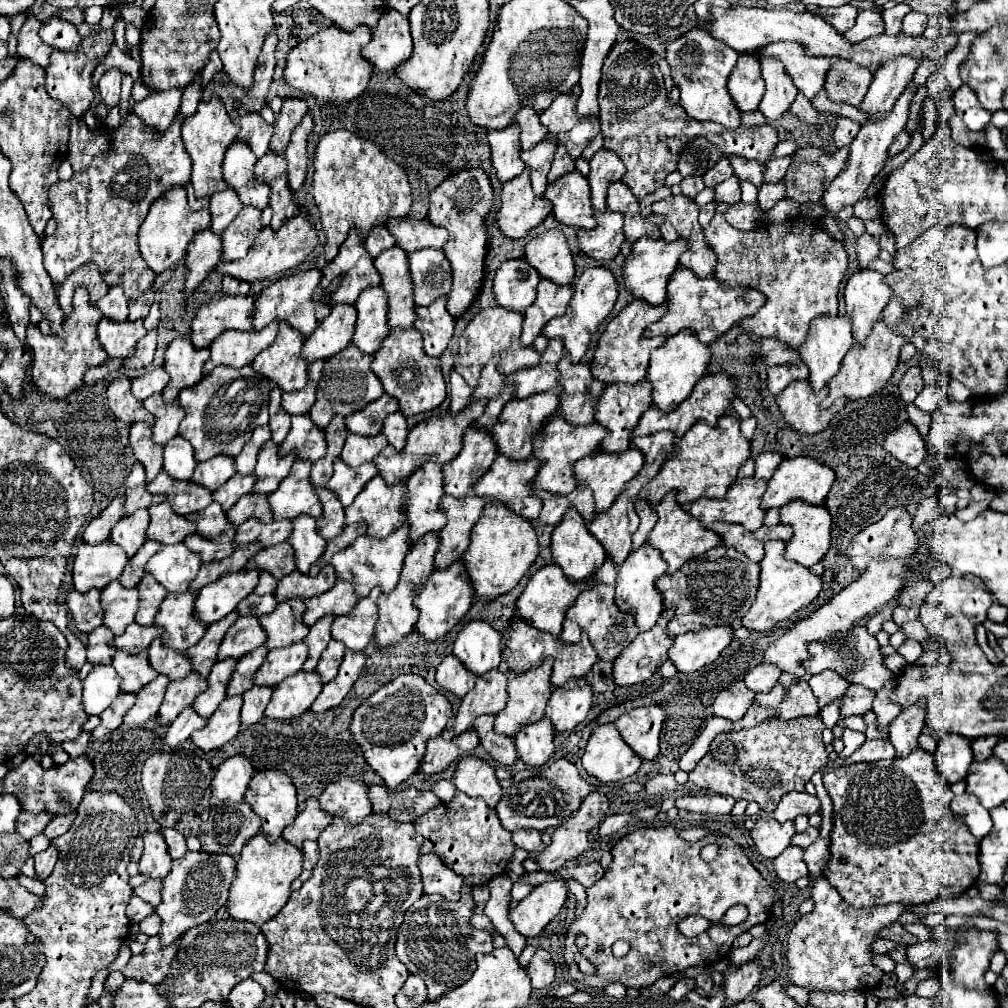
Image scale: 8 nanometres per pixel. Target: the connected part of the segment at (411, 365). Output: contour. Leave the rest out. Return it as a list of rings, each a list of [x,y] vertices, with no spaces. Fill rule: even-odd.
[[[415,329],[391,331],[387,335],[387,339],[383,341],[381,349],[373,355],[371,369],[379,377],[379,381],[383,383],[385,393],[391,395],[393,399],[397,399],[399,411],[405,417],[433,411],[447,397],[443,373],[441,373],[441,367],[439,367],[439,359],[431,359],[431,357],[425,355],[423,339],[421,339],[419,331],[415,331]]]

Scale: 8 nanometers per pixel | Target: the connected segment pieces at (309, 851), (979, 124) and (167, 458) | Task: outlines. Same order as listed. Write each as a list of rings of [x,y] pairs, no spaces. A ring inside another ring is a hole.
[[[307,841],[307,843],[303,843],[303,873],[299,875],[299,879],[301,881],[307,881],[309,877],[311,877],[311,871],[313,871],[313,867],[315,867],[315,863],[317,863],[317,843],[315,841]]]
[[[967,85],[959,87],[957,93],[953,95],[955,99],[955,113],[965,121],[965,125],[971,131],[983,131],[991,119],[991,113],[981,107],[975,91]]]
[[[173,437],[163,447],[163,471],[177,481],[189,481],[195,471],[195,457],[185,439]]]

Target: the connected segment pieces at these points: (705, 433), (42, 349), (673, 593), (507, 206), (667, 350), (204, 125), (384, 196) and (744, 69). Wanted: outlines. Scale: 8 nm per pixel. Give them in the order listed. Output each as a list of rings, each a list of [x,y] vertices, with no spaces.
[[[721,415],[717,427],[707,427],[707,423],[695,423],[687,437],[675,441],[675,451],[667,455],[667,463],[661,465],[655,479],[651,479],[639,493],[649,505],[657,505],[669,491],[677,491],[677,503],[693,503],[699,497],[723,499],[737,471],[751,457],[751,445],[739,431],[739,419],[735,415]]]
[[[85,287],[75,289],[73,311],[63,319],[63,337],[43,335],[37,325],[27,327],[27,345],[33,351],[33,383],[51,399],[65,399],[73,391],[77,391],[83,383],[83,375],[89,367],[101,365],[108,356],[99,339],[97,339],[97,323],[103,319],[103,313],[89,301],[89,293]]]
[[[717,545],[715,549],[687,561],[675,575],[663,575],[655,589],[663,597],[663,609],[675,609],[675,617],[669,623],[667,635],[681,633],[697,633],[705,627],[713,625],[733,625],[733,621],[741,619],[753,599],[759,585],[759,565],[743,559],[733,547]]]
[[[527,171],[519,179],[511,179],[501,189],[501,205],[495,211],[495,221],[507,239],[521,239],[547,217],[541,197],[531,191]]]
[[[679,331],[673,337],[667,337],[665,343],[651,353],[649,369],[647,369],[647,381],[653,387],[653,403],[663,413],[673,411],[683,399],[687,399],[695,387],[695,383],[705,375],[707,365],[711,359],[709,347],[703,347],[691,331]]]
[[[211,97],[209,101],[201,101],[197,107],[197,113],[187,117],[181,123],[181,137],[185,143],[187,153],[193,161],[193,175],[191,183],[195,189],[195,197],[211,197],[215,191],[225,191],[227,185],[221,177],[221,163],[223,155],[229,149],[229,145],[235,141],[235,135],[239,133],[239,127],[231,121],[231,117],[225,111],[225,105],[219,97]]]
[[[339,129],[321,137],[313,155],[313,197],[321,211],[323,231],[327,235],[325,259],[333,261],[351,227],[365,239],[377,225],[391,217],[407,217],[411,207],[411,187],[407,173],[381,153],[375,143],[359,139],[355,133]]]
[[[741,53],[735,71],[729,77],[729,95],[741,113],[755,111],[761,103],[765,83],[761,77],[761,65],[751,53]]]

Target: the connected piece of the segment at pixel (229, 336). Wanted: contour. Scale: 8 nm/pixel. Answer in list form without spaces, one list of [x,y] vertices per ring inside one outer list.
[[[269,323],[263,331],[225,331],[209,347],[211,357],[205,363],[205,375],[219,365],[235,369],[251,365],[253,359],[273,343],[277,327],[279,323]]]

